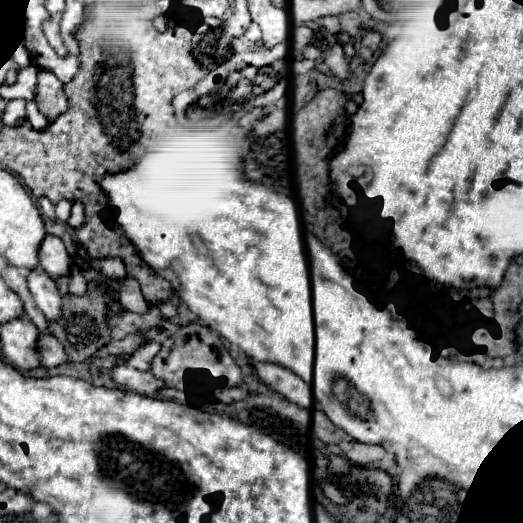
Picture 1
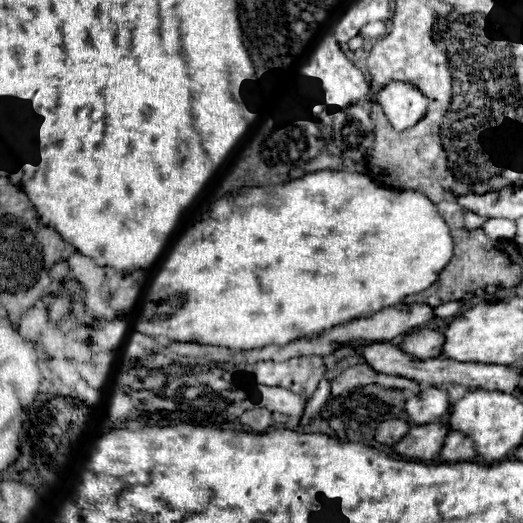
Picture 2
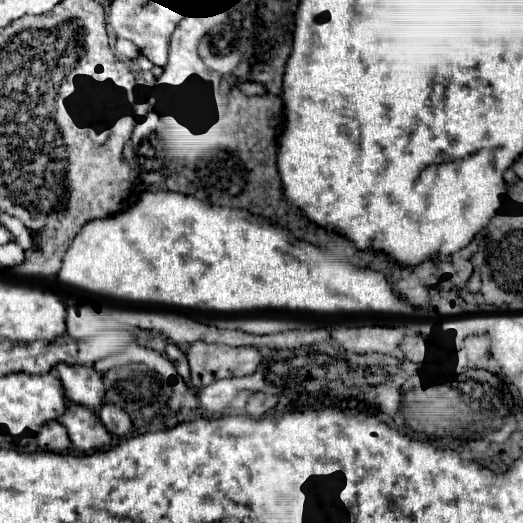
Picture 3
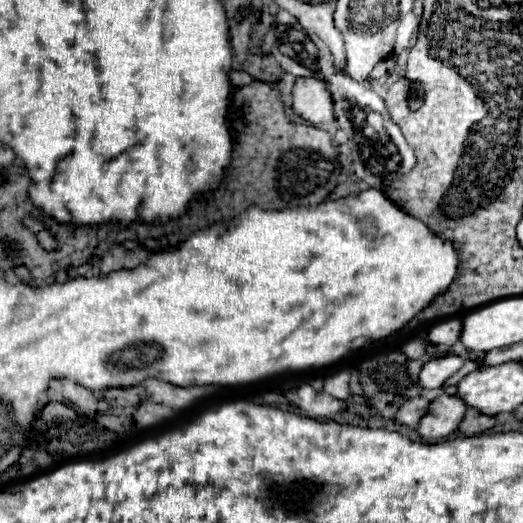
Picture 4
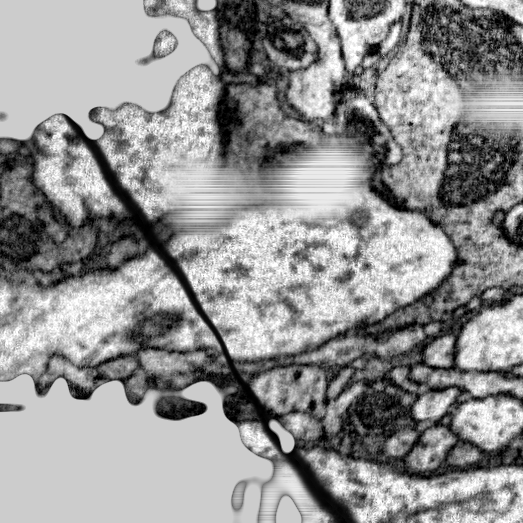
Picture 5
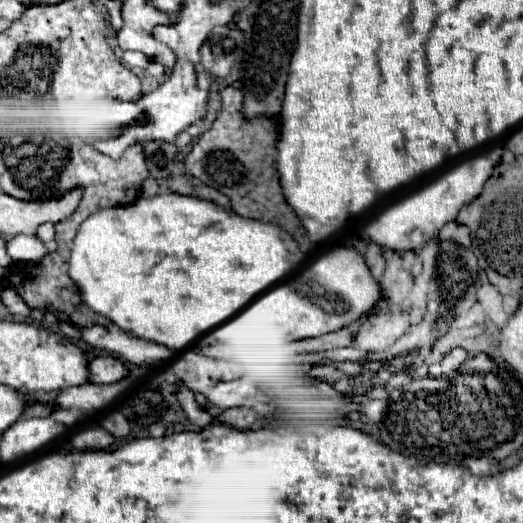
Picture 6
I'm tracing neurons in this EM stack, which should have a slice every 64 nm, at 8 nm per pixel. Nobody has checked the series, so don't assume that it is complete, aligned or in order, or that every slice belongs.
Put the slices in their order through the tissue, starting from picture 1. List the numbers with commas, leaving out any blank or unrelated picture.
1, 4, 5, 3, 2, 6

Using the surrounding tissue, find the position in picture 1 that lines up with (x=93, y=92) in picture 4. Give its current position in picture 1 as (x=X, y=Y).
(x=479, y=168)

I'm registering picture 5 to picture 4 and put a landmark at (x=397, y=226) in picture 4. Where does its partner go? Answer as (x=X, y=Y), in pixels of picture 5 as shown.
(x=387, y=218)

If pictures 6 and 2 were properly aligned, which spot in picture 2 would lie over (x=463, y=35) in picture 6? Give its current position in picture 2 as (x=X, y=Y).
(x=78, y=36)

